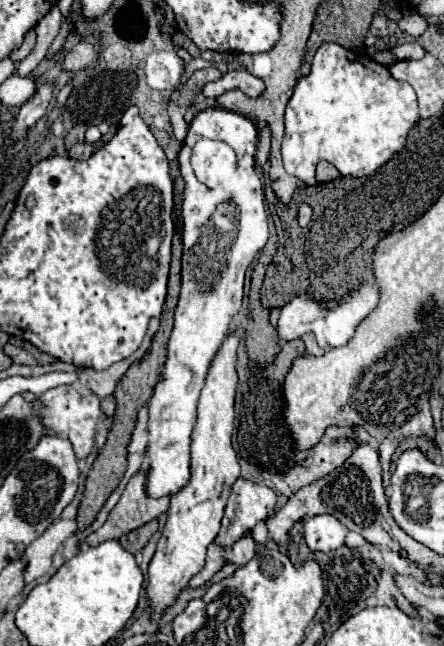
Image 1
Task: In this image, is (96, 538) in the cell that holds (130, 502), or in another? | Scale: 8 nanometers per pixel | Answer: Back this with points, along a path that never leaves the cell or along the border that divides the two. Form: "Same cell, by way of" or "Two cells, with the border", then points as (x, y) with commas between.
Same cell, by way of (115, 519)

